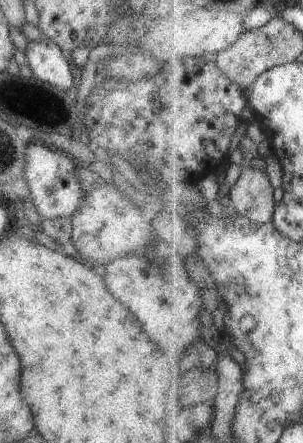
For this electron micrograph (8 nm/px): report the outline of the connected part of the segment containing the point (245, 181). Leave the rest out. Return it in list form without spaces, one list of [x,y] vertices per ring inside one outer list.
[[[245,163],[243,174],[232,188],[230,197],[237,211],[256,224],[264,225],[273,221],[277,211],[276,197],[266,169]]]

